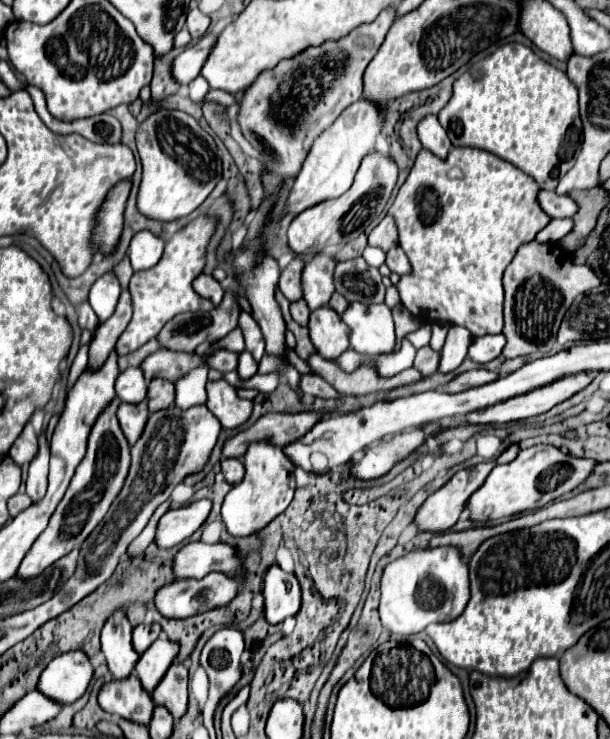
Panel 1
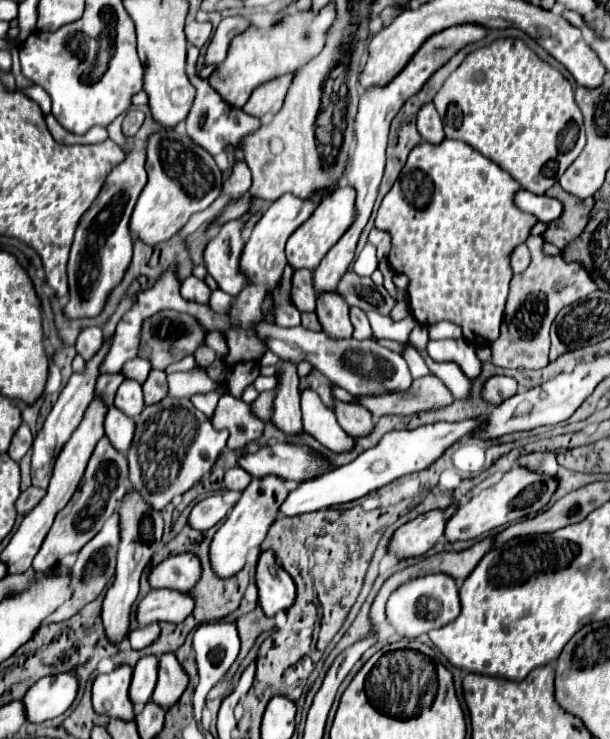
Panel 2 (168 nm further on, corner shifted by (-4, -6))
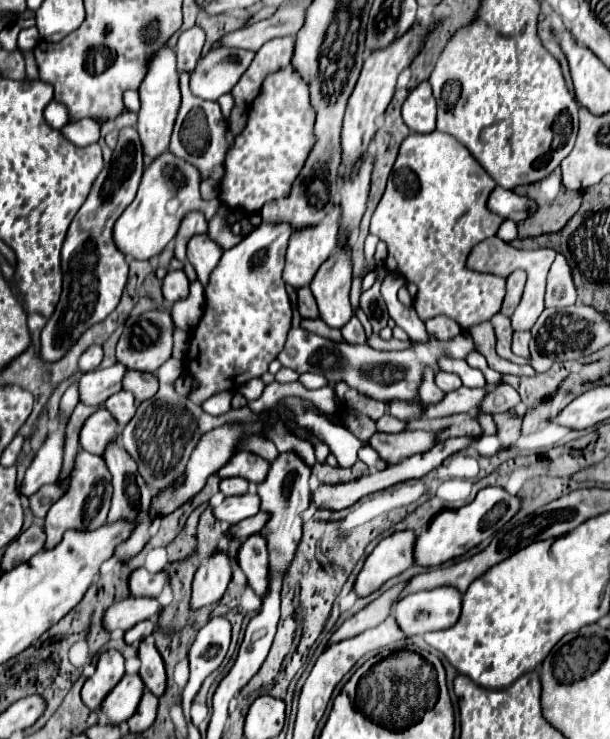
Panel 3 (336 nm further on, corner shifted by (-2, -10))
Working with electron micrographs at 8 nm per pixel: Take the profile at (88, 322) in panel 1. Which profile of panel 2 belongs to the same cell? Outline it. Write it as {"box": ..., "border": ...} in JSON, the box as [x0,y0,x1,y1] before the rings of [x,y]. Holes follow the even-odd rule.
{"box":[76,327,104,361],"border":[[[86,327],[82,329],[82,333],[78,335],[78,341],[76,341],[76,351],[88,361],[102,345],[104,341],[104,335],[102,335],[102,329],[100,327]]]}

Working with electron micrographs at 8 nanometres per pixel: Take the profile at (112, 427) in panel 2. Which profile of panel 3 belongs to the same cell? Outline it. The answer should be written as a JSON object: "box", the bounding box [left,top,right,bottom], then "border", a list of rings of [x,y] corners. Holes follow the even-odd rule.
{"box":[80,407,118,455],"border":[[[100,407],[94,415],[90,415],[80,429],[80,449],[102,455],[106,443],[118,437],[118,423],[114,423],[112,415]]]}

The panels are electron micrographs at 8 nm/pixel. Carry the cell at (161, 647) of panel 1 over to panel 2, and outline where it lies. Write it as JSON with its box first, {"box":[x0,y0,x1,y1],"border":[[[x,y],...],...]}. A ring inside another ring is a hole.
{"box":[130,655,160,713],"border":[[[148,655],[148,657],[142,657],[134,667],[130,695],[132,695],[132,703],[138,713],[152,699],[152,691],[156,687],[156,679],[158,679],[158,663],[160,661],[156,655]]]}

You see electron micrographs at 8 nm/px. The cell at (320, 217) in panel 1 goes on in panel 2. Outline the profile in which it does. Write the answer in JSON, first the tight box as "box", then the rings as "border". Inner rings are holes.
{"box":[286,187,356,271],"border":[[[338,187],[338,191],[334,191],[328,199],[324,199],[320,203],[320,207],[314,211],[314,215],[302,223],[288,239],[286,243],[286,257],[288,263],[294,269],[310,269],[314,271],[318,267],[318,263],[322,261],[322,257],[338,243],[338,239],[352,227],[352,223],[356,221],[356,189],[354,187]]]}

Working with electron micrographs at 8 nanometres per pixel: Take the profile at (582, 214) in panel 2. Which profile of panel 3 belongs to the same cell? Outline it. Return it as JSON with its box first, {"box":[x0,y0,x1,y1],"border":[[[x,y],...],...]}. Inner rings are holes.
{"box":[514,169,582,239],"border":[[[560,169],[552,171],[548,177],[536,183],[516,187],[514,191],[536,201],[536,211],[518,223],[518,239],[560,231],[578,211],[582,201],[578,191],[570,191],[562,185]]]}

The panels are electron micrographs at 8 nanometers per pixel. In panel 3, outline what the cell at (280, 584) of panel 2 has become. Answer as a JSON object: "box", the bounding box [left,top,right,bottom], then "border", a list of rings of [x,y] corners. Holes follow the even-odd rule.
{"box":[238,533,266,597],"border":[[[260,533],[250,535],[238,549],[238,565],[242,567],[248,585],[262,597],[266,595],[266,539]]]}

